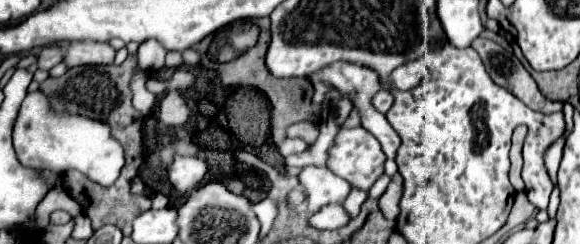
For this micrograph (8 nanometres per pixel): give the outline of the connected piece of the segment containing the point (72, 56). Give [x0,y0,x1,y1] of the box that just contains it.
[65,42,115,68]

